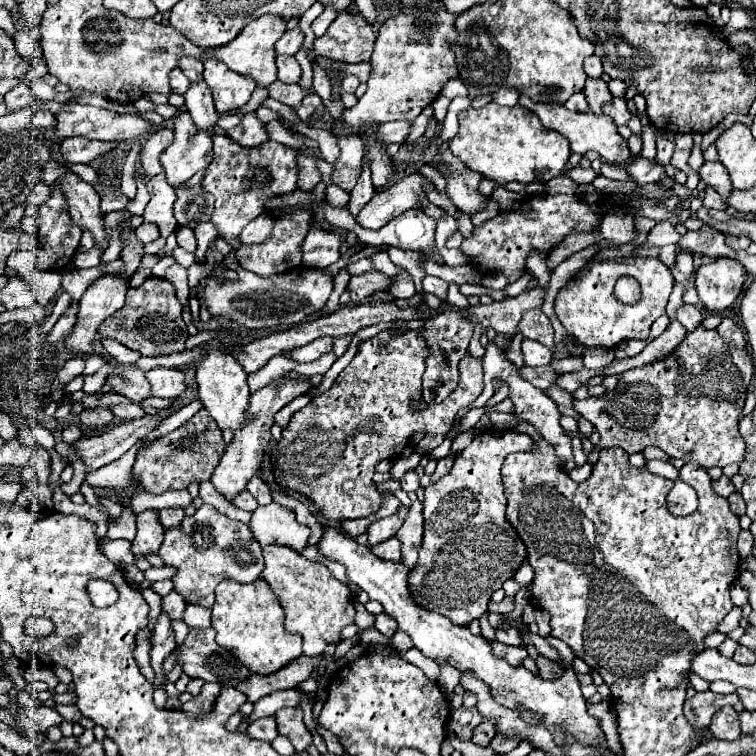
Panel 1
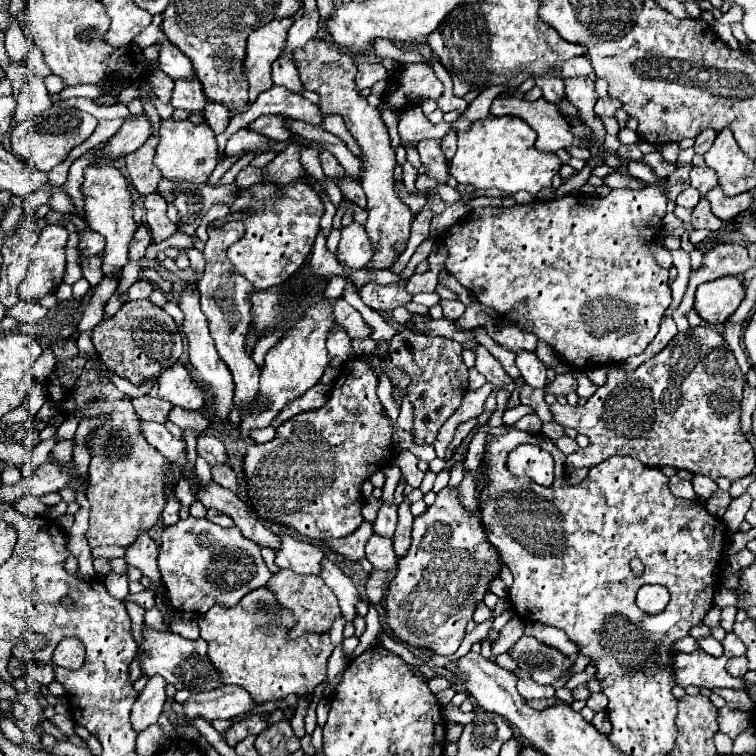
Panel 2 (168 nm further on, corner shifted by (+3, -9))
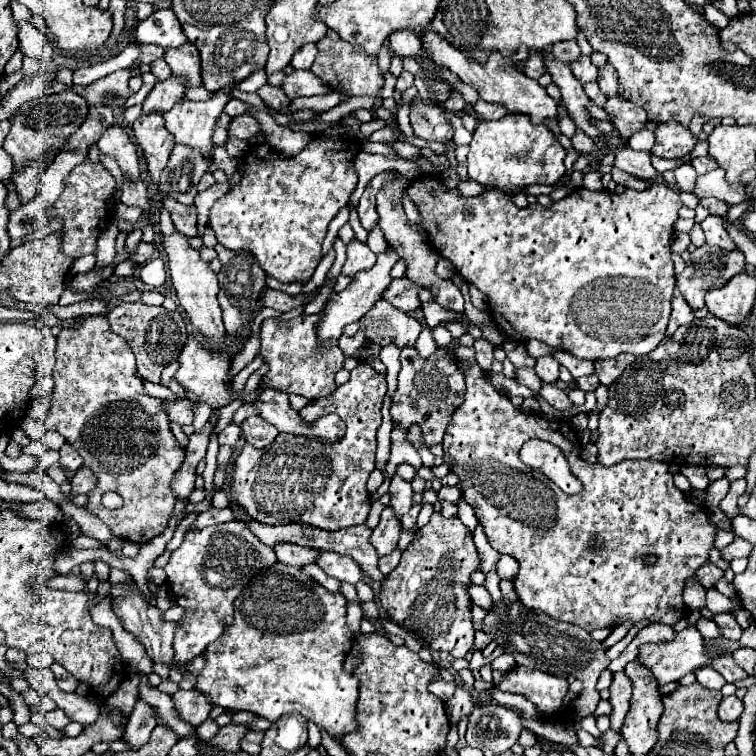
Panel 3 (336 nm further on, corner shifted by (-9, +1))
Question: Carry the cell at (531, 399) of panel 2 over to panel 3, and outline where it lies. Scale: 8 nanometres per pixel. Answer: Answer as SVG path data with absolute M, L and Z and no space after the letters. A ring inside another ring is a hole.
M516 368L516 372L514 372L514 380L516 380L518 384L524 384L524 386L532 388L534 392L538 392L540 386L542 386L540 378L536 376L536 372L534 372L532 368Z

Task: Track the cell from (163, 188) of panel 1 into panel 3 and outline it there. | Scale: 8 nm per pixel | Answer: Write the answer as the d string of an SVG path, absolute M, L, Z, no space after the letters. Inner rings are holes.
M164 198L164 206L170 212L176 230L180 230L188 238L198 236L198 228L196 228L196 206L184 206L184 204L180 204L180 202L172 200L172 198Z

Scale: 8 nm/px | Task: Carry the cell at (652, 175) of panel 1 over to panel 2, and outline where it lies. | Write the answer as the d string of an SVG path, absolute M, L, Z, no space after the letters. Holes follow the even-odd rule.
M612 172L610 176L604 178L604 184L610 186L610 188L632 188L632 190L640 190L644 188L644 182L642 180L636 180L628 174L620 174L620 172Z

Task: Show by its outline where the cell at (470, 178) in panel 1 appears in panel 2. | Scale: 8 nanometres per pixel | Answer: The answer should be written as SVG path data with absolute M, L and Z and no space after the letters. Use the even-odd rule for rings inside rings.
M420 140L416 148L420 152L422 166L426 168L426 176L434 178L438 184L446 184L446 180L450 178L450 172L448 172L448 162L440 150L440 142L438 140Z

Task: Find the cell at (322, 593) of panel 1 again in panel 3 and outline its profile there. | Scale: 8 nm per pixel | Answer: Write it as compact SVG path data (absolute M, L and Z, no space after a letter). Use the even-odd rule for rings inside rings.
M308 722L307 729L308 729L307 744L310 746L311 749L317 749L321 743L322 738L320 729L313 722Z

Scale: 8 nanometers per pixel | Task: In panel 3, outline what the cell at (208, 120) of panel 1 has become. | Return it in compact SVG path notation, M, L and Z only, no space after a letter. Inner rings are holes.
M186 42L184 46L180 46L176 50L166 48L164 60L172 68L174 76L186 76L188 78L188 88L202 86L200 54L198 54L198 48L192 42Z

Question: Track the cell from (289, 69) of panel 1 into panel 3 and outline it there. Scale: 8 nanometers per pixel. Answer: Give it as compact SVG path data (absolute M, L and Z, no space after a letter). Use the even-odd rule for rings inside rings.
M304 44L302 48L298 48L296 50L296 54L292 56L292 68L310 68L312 66L312 62L314 62L314 58L316 58L316 44Z

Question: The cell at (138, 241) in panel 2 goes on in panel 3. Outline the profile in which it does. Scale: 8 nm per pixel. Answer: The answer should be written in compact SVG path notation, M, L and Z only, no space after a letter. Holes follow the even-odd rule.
M140 242L138 248L136 248L136 254L132 256L132 262L140 266L140 264L148 262L152 256L154 256L154 246L152 244L146 244L146 242Z

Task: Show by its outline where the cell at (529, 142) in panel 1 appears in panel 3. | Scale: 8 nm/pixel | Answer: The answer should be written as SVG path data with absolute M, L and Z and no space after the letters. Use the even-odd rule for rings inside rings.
M508 114L500 120L482 122L474 130L468 152L468 176L484 188L498 188L504 194L524 192L530 184L558 184L564 176L566 150L546 126L532 126L524 114Z

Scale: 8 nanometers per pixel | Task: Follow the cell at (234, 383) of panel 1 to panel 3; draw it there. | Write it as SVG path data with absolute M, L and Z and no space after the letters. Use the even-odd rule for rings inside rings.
M174 230L172 236L162 236L162 246L168 256L168 272L170 272L174 288L176 288L176 296L180 300L180 306L188 312L190 322L206 336L208 342L212 342L212 344L224 342L226 330L222 324L222 310L218 306L218 296L216 296L218 294L216 272L212 272L208 262L204 262L200 258L200 254L194 248L190 248L188 238L184 234L180 234L178 230Z

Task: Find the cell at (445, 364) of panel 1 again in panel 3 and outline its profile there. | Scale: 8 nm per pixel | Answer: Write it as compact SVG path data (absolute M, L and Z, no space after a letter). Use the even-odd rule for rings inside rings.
M404 348L400 364L402 368L398 374L398 388L392 396L390 418L406 432L412 424L418 424L422 430L422 444L432 448L442 442L454 410L464 402L466 386L464 374L456 366L456 352L452 348L436 348L430 358L420 358L416 348Z

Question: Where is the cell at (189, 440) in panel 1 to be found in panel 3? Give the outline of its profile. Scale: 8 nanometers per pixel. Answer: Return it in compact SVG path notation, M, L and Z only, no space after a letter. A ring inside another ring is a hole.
M228 424L222 432L220 432L220 436L218 436L218 442L220 444L228 444L228 446L236 446L236 442L238 442L238 438L240 438L240 426L238 424Z

